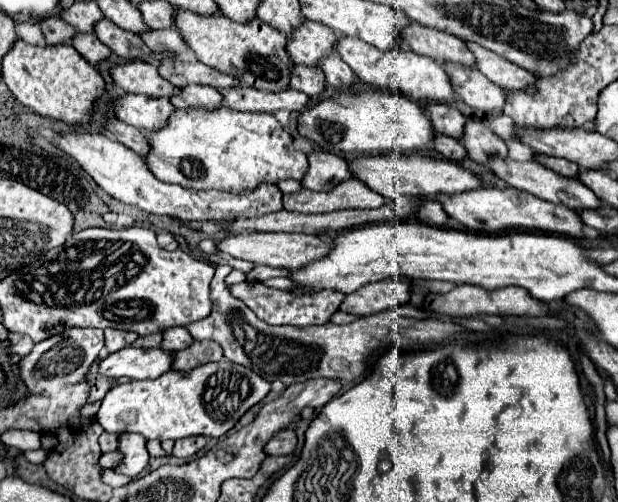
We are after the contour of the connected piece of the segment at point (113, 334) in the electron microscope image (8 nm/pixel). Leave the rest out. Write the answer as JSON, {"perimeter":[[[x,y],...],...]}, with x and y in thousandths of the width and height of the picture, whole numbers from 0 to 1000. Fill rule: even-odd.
{"perimeter":[[[170,655],[170,695],[176,703],[196,699],[199,691],[209,691],[225,667],[212,659],[193,659],[193,655]]]}

